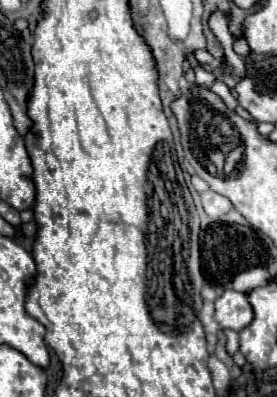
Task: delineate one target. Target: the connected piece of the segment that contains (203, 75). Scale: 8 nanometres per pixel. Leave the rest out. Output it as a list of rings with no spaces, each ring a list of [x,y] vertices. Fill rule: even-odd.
[[[197,65],[197,67],[193,67],[193,71],[195,71],[195,75],[197,75],[197,85],[205,85],[205,87],[209,87],[213,81],[215,81],[215,75],[211,73],[211,71],[207,71],[207,69],[203,69],[201,65]]]

